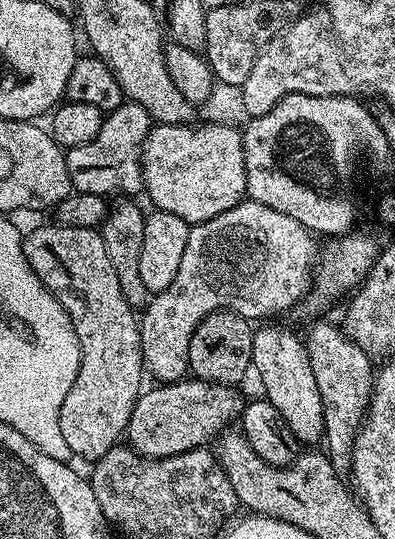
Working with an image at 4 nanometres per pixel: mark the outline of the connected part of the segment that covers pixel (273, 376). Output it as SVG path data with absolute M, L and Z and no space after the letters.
M257 327L252 338L252 368L260 375L263 395L284 419L285 429L297 441L308 444L304 446L319 445L316 443L325 439L324 407L322 394L318 394L318 382L314 382L314 366L310 366L307 343L288 328Z

